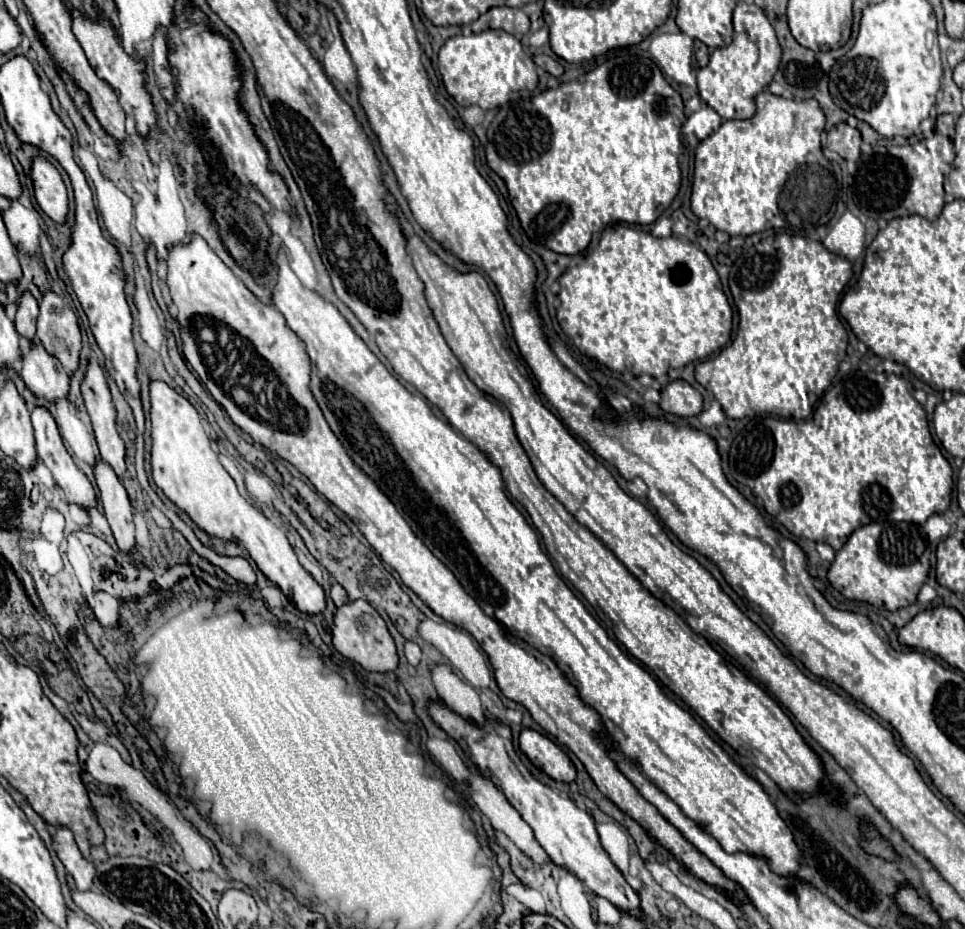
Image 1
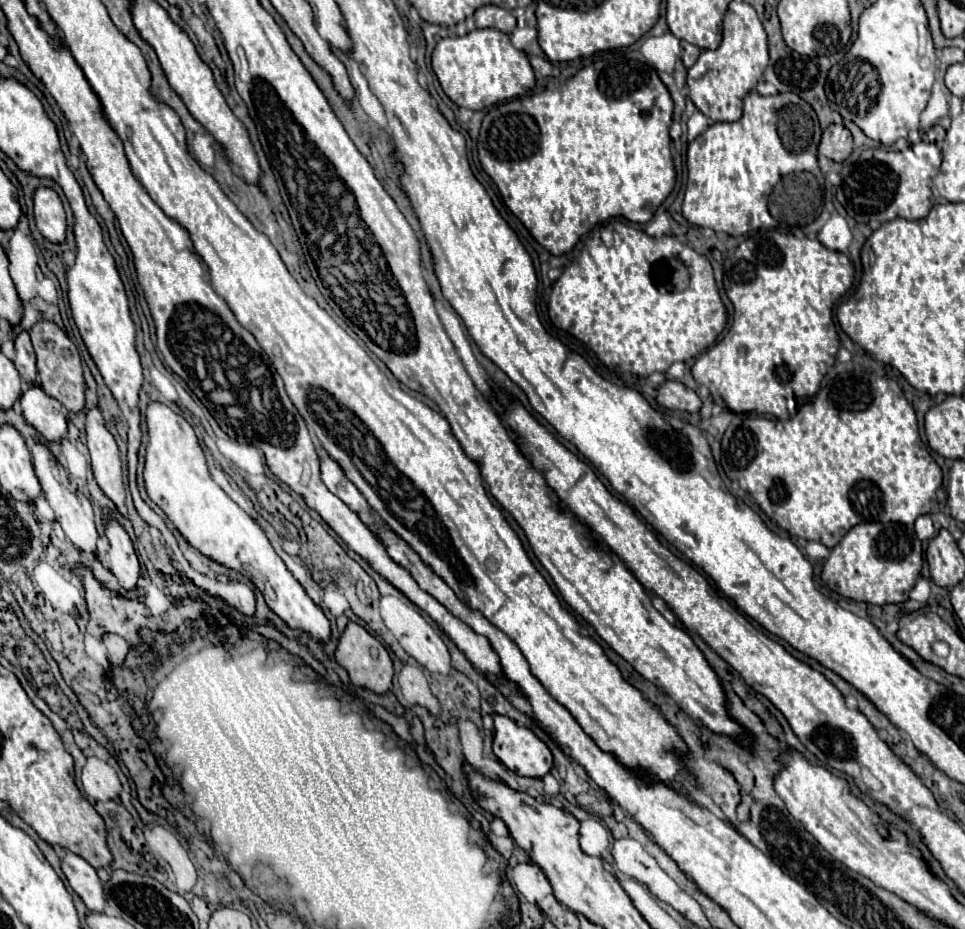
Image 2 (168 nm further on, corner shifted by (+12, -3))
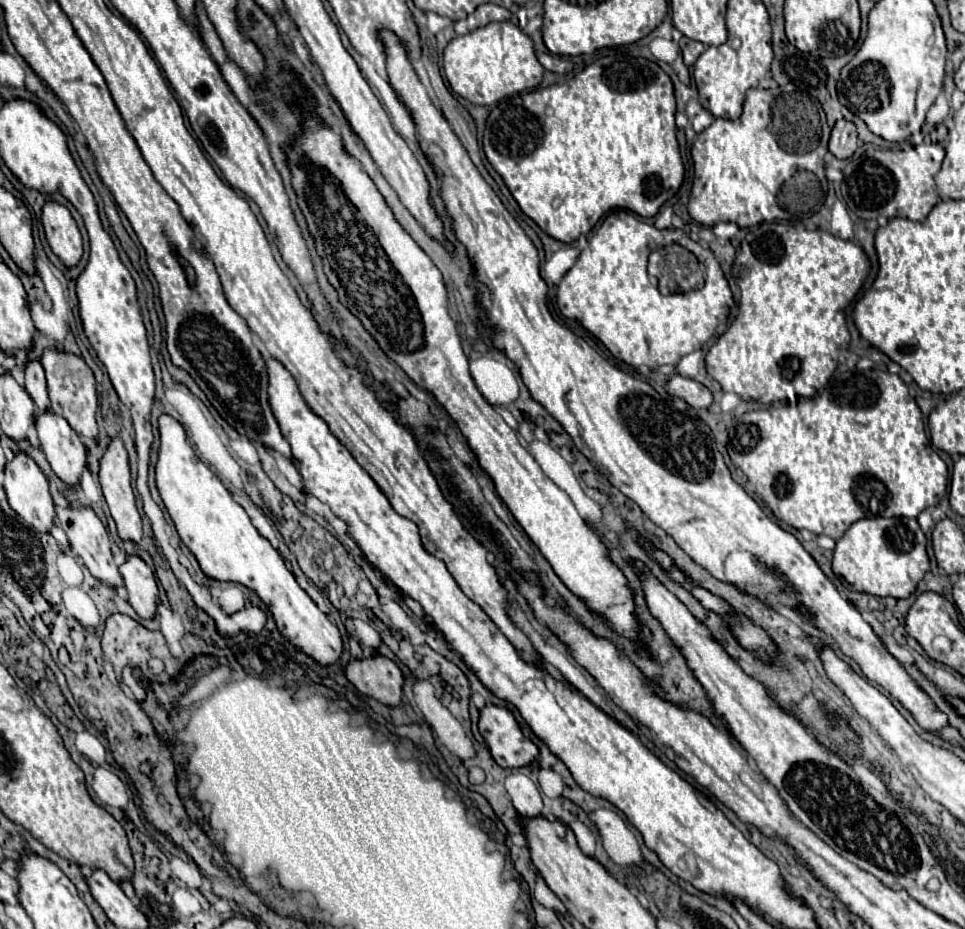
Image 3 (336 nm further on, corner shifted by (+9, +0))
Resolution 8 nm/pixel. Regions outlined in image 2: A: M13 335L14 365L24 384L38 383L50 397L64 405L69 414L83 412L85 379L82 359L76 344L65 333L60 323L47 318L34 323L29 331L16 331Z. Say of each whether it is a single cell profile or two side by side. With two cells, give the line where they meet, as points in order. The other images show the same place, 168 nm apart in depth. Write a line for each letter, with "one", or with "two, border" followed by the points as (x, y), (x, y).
A: two, border (29, 331), (28, 335), (35, 354), (35, 379), (37, 381)

